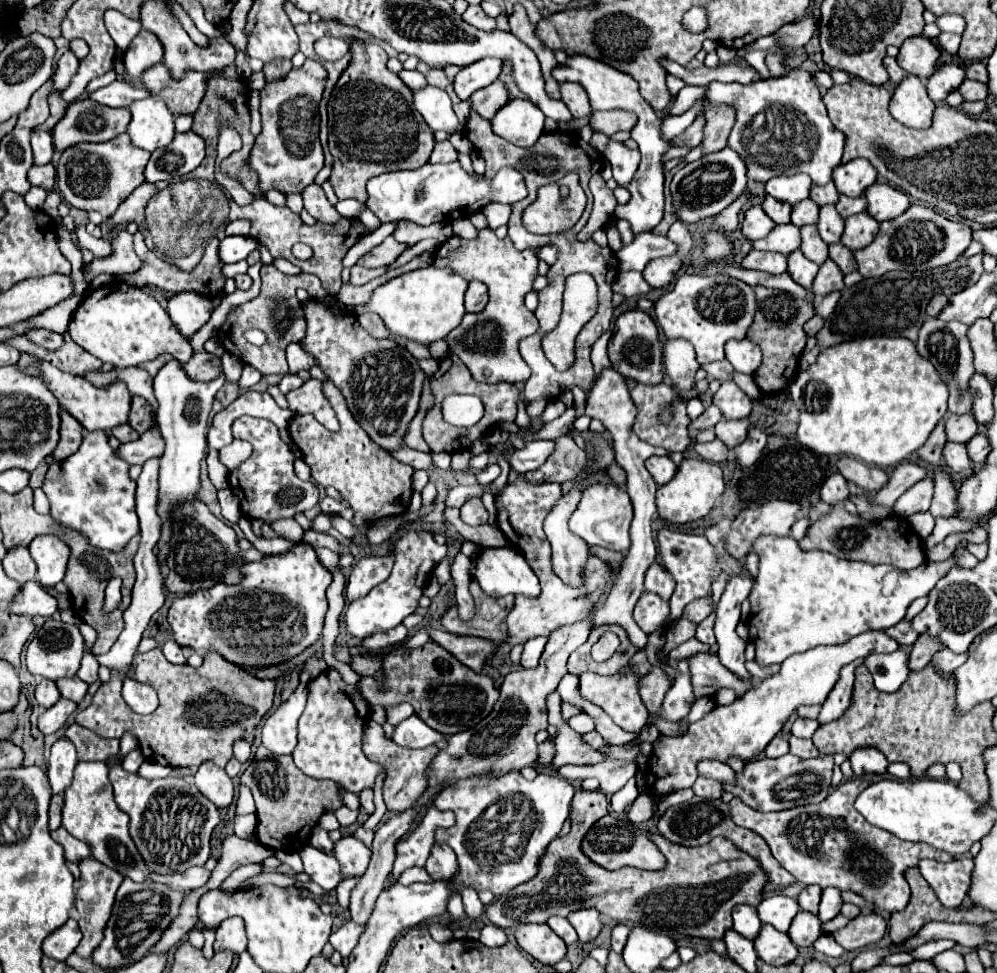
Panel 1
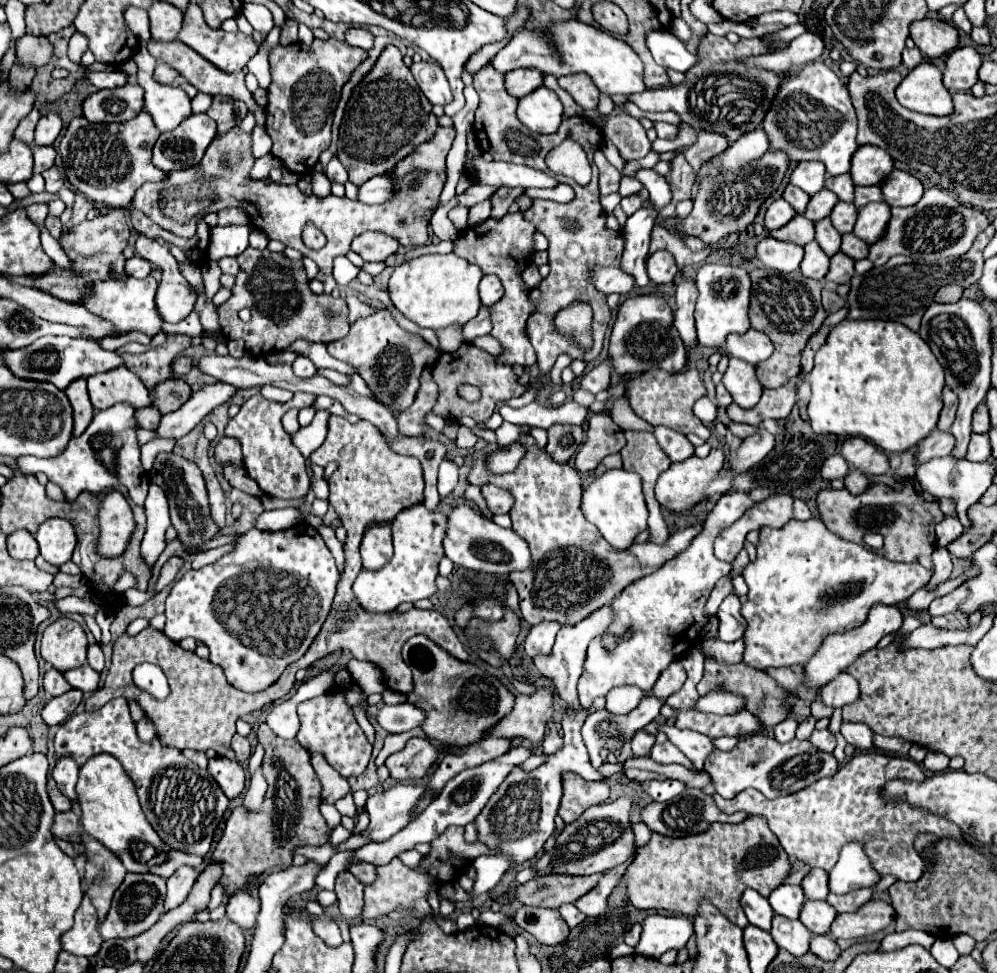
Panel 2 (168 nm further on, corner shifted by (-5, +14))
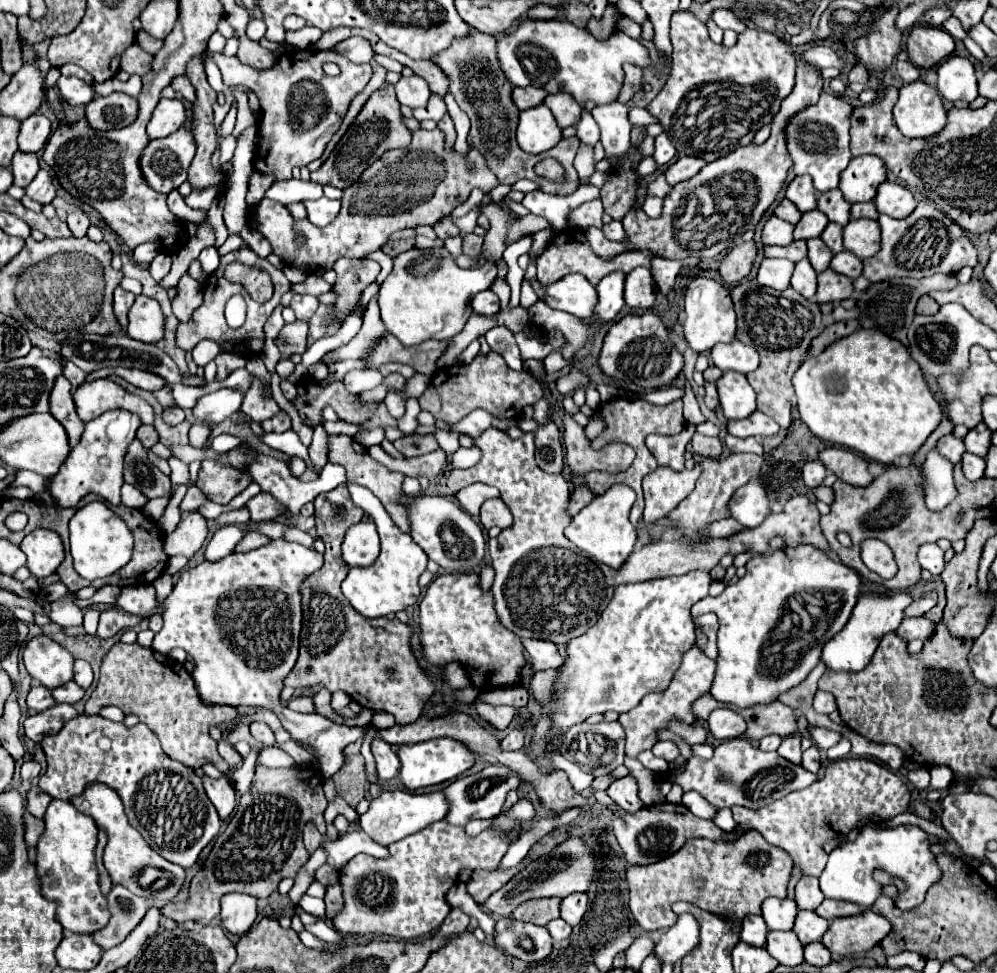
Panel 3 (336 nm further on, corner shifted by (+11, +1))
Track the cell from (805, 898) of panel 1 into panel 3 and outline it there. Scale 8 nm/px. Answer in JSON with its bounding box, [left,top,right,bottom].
[796,877,824,909]

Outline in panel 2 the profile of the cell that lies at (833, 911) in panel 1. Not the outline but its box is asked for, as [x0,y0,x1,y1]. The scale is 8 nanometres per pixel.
[830,842,882,894]

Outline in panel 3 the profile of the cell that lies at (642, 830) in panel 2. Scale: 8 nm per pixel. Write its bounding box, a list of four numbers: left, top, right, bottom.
[560,893,588,925]

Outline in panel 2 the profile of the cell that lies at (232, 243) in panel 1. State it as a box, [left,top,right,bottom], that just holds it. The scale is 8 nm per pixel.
[208,224,254,260]

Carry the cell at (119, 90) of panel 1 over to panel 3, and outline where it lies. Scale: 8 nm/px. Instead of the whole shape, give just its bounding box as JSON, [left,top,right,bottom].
[56,77,96,105]

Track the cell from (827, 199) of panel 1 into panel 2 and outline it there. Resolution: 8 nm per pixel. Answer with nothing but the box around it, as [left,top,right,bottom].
[826,174,854,202]

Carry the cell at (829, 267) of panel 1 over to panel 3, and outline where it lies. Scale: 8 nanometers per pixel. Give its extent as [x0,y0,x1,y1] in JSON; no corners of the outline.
[816,269,852,303]

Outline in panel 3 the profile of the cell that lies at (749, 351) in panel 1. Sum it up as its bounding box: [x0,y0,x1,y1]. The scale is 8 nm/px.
[710,339,758,373]

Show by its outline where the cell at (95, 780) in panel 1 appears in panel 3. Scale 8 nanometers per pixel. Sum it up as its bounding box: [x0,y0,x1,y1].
[72,783,184,901]

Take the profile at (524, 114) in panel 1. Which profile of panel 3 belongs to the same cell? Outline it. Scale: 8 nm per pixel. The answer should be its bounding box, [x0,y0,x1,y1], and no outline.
[516,103,562,153]

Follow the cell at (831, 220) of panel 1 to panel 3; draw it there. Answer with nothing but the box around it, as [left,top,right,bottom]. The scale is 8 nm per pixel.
[820,223,842,253]

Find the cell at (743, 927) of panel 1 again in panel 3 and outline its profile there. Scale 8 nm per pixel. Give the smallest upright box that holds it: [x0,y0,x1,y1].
[740,915,766,947]

